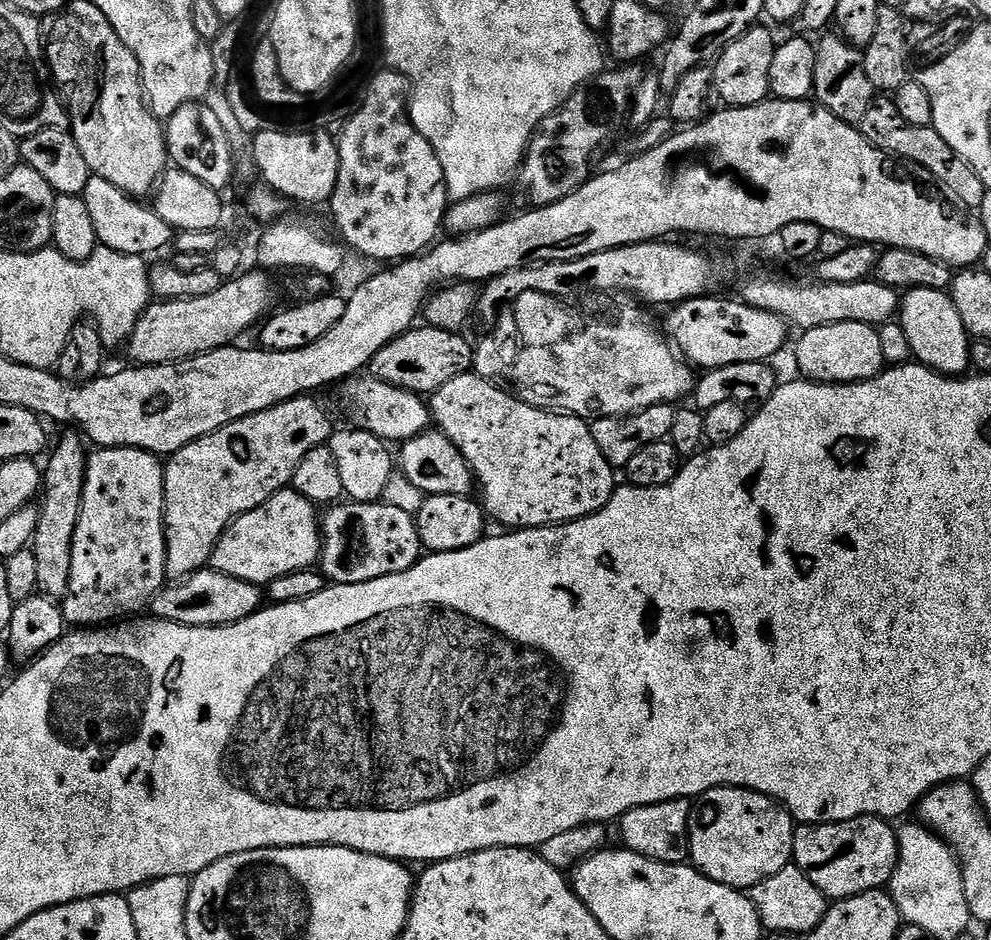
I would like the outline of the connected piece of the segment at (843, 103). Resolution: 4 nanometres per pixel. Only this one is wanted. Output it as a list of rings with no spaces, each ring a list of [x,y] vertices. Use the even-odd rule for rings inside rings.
[[[825,35],[824,41],[819,41],[816,50],[816,65],[814,66],[814,93],[815,103],[821,104],[834,118],[842,118],[842,122],[856,126],[860,119],[870,110],[873,100],[877,99],[876,87],[866,78],[864,69],[864,54],[859,48],[848,43],[843,36]]]

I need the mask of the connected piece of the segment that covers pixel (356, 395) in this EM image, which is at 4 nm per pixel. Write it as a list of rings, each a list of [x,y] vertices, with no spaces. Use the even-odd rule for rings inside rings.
[[[357,374],[350,380],[343,381],[344,400],[352,407],[357,416],[359,427],[372,432],[386,442],[403,442],[418,434],[429,431],[433,423],[432,413],[425,397],[407,392],[398,386],[390,386],[381,380],[375,380],[371,374]]]

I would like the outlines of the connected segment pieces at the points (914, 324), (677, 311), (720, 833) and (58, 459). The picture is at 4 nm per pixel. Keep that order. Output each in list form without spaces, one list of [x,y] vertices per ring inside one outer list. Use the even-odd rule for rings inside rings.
[[[907,289],[900,301],[898,322],[906,330],[910,350],[919,363],[949,378],[959,378],[969,371],[970,337],[947,291]]]
[[[716,295],[695,296],[693,300],[684,300],[675,305],[669,311],[672,313],[669,314],[668,321],[662,325],[667,339],[693,369],[738,366],[738,362],[763,364],[783,350],[788,332],[790,333],[787,320],[773,312],[758,310],[744,303],[743,299],[723,300]]]
[[[711,788],[695,797],[691,809],[690,863],[706,878],[722,886],[750,890],[792,864],[792,815],[766,794],[749,788]]]
[[[79,431],[65,432],[68,433],[57,444],[55,441],[47,457],[48,465],[45,463],[42,468],[42,499],[38,504],[40,517],[30,545],[34,559],[38,562],[36,591],[39,595],[48,596],[57,602],[63,601],[70,586],[72,543],[74,530],[78,530],[78,514],[82,514],[82,490],[90,455],[89,449],[84,449],[85,441]]]

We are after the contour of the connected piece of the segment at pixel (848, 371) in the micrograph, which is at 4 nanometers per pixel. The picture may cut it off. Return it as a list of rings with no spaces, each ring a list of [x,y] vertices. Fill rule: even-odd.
[[[838,322],[804,332],[796,344],[796,368],[813,384],[857,384],[872,380],[884,371],[879,331],[862,322]]]

